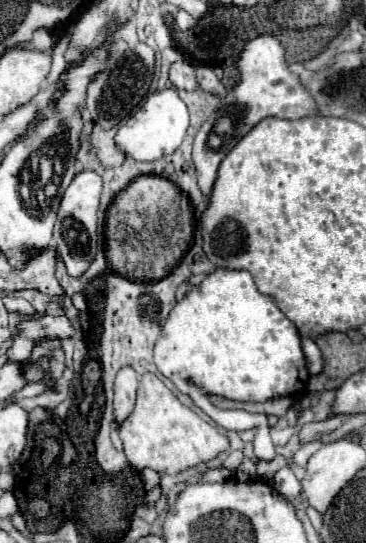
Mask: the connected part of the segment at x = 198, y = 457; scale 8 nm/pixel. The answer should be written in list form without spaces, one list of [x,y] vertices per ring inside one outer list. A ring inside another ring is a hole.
[[[152,373],[142,375],[134,411],[126,417],[126,423],[120,425],[120,439],[124,443],[124,455],[138,471],[150,467],[160,475],[176,475],[188,467],[218,457],[230,447],[224,433],[180,403],[180,399]]]

